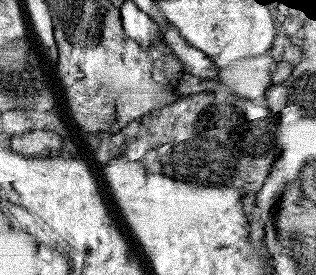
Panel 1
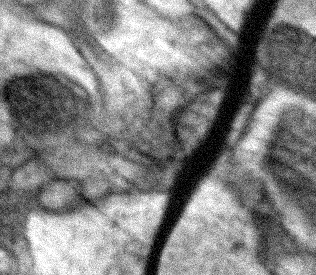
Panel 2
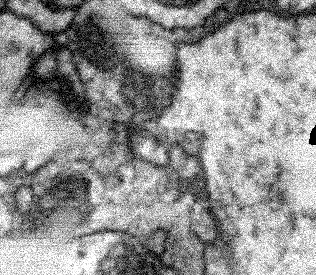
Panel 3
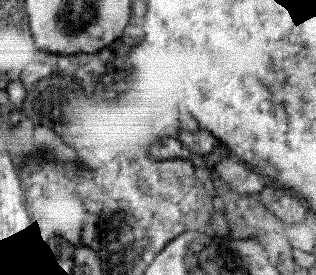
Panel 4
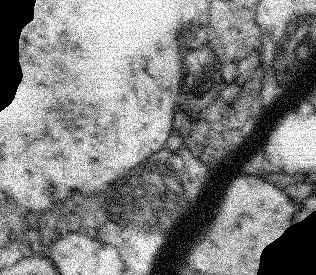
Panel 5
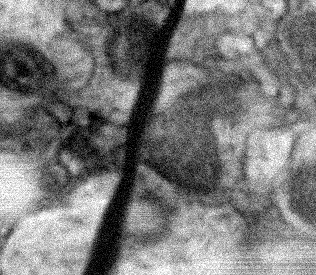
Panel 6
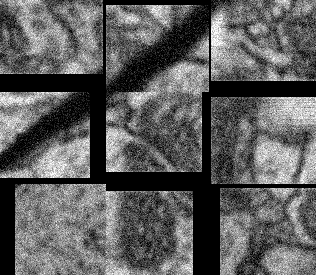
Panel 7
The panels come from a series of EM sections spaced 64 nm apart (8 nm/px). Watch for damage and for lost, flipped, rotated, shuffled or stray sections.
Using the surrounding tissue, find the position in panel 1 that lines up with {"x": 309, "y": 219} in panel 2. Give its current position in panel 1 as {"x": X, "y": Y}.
{"x": 302, "y": 270}

